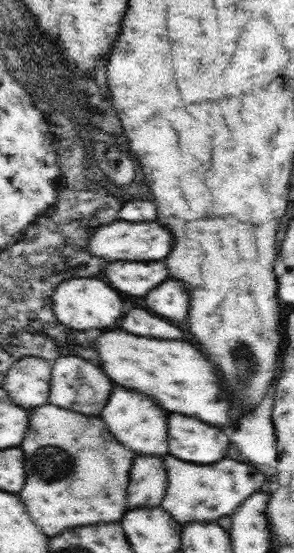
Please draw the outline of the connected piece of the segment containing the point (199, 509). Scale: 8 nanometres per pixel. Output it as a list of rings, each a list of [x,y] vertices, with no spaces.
[[[167,455],[163,461],[169,483],[161,507],[182,526],[192,521],[215,522],[220,517],[231,515],[237,509],[237,505],[259,492],[265,481],[261,471],[235,459],[221,459],[211,465],[195,465]]]

